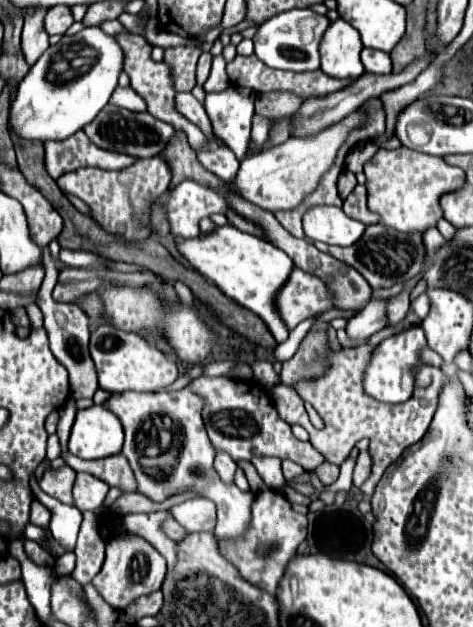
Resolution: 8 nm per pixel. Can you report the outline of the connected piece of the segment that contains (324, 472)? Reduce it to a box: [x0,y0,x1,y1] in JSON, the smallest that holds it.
[315,461,340,485]

